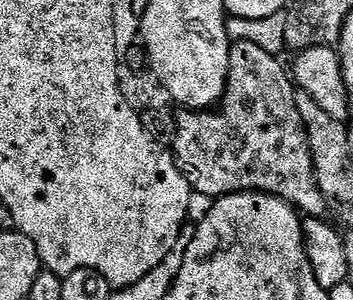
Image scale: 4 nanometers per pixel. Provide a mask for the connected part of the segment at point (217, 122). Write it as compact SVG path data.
M250 41L231 44L228 84L224 98L215 109L207 111L181 110L175 116L176 129L171 136L170 150L176 157L180 171L190 181L193 191L213 197L233 195L243 191L261 191L278 197L296 208L304 217L324 217L329 214L330 204L324 198L314 173L314 161L308 144L308 134L298 113L297 88L289 72L277 56L266 53Z

